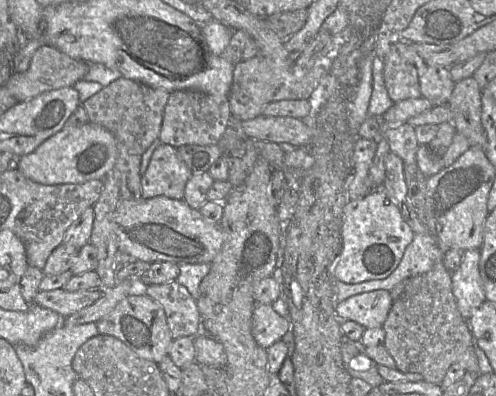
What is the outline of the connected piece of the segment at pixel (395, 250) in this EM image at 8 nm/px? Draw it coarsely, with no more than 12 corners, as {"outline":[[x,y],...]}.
{"outline":[[382,188],[343,208],[335,280],[387,278],[414,233]]}

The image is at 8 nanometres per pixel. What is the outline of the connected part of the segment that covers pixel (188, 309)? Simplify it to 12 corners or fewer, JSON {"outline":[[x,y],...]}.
{"outline":[[177,281],[148,285],[173,339],[202,331],[197,302]]}

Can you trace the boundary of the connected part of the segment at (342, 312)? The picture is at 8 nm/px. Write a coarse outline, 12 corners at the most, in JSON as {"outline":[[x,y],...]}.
{"outline":[[390,291],[357,294],[338,303],[343,321],[382,328]]}

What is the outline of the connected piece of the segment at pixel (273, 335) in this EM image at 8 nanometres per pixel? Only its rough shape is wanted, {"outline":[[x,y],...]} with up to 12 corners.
{"outline":[[256,302],[252,335],[263,349],[281,341],[289,318]]}

